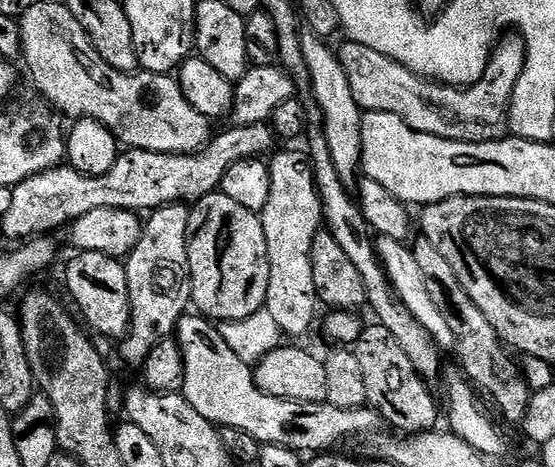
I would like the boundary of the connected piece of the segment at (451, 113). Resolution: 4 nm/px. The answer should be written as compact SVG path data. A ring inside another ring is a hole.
M510 32L503 35L495 45L494 53L491 54L491 58L485 66L482 79L465 88L461 86L448 86L445 82L434 82L430 78L422 78L416 72L404 68L404 64L384 56L384 52L376 52L376 48L368 48L368 44L356 44L349 40L343 41L343 43L343 46L337 47L336 50L338 60L344 68L344 76L348 76L348 84L352 84L352 96L356 96L356 104L363 112L368 110L372 112L392 112L392 116L400 116L400 120L404 120L404 124L408 124L408 128L412 128L416 132L424 132L428 136L440 136L444 140L456 140L457 142L501 142L503 138L507 137L510 129L510 107L514 101L514 90L520 76L523 74L524 64L526 63L526 42L523 41L520 34Z

